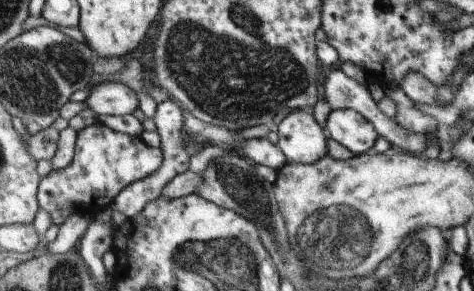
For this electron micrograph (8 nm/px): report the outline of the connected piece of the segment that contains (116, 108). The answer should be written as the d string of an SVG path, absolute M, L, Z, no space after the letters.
M113 81L96 86L85 102L95 115L105 116L125 116L140 107L140 98L135 90Z

